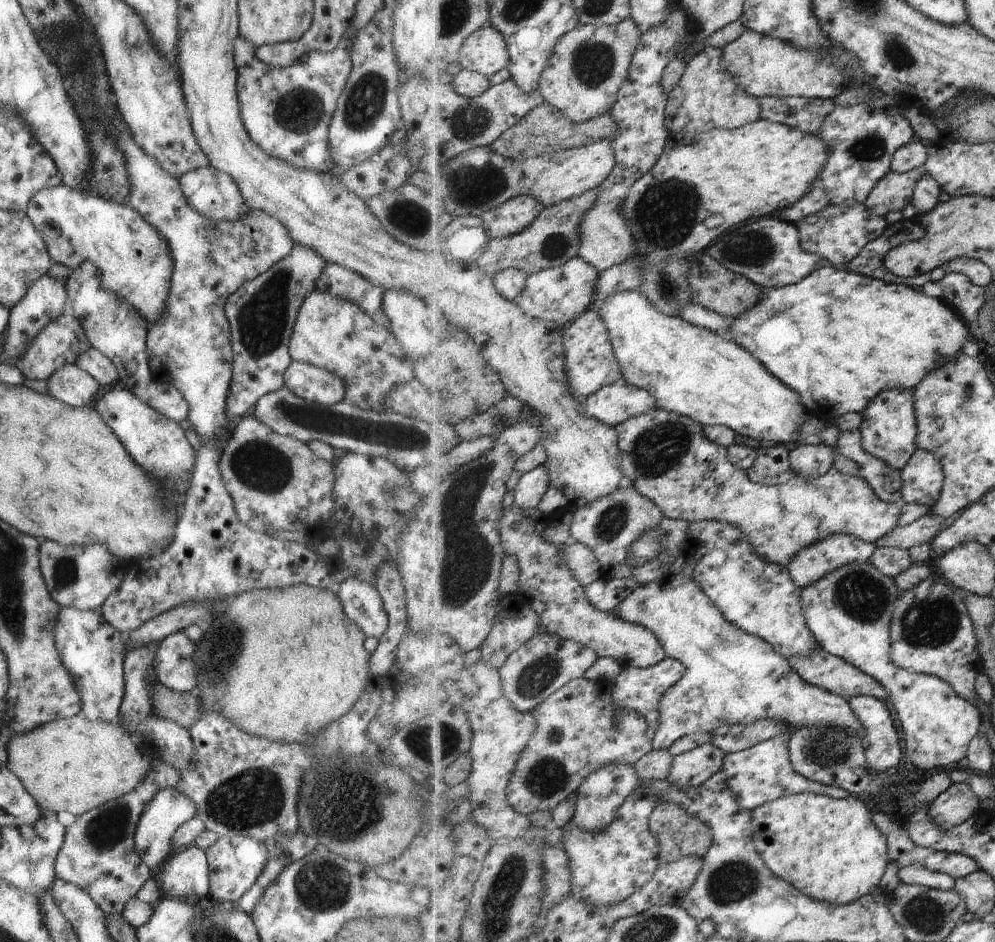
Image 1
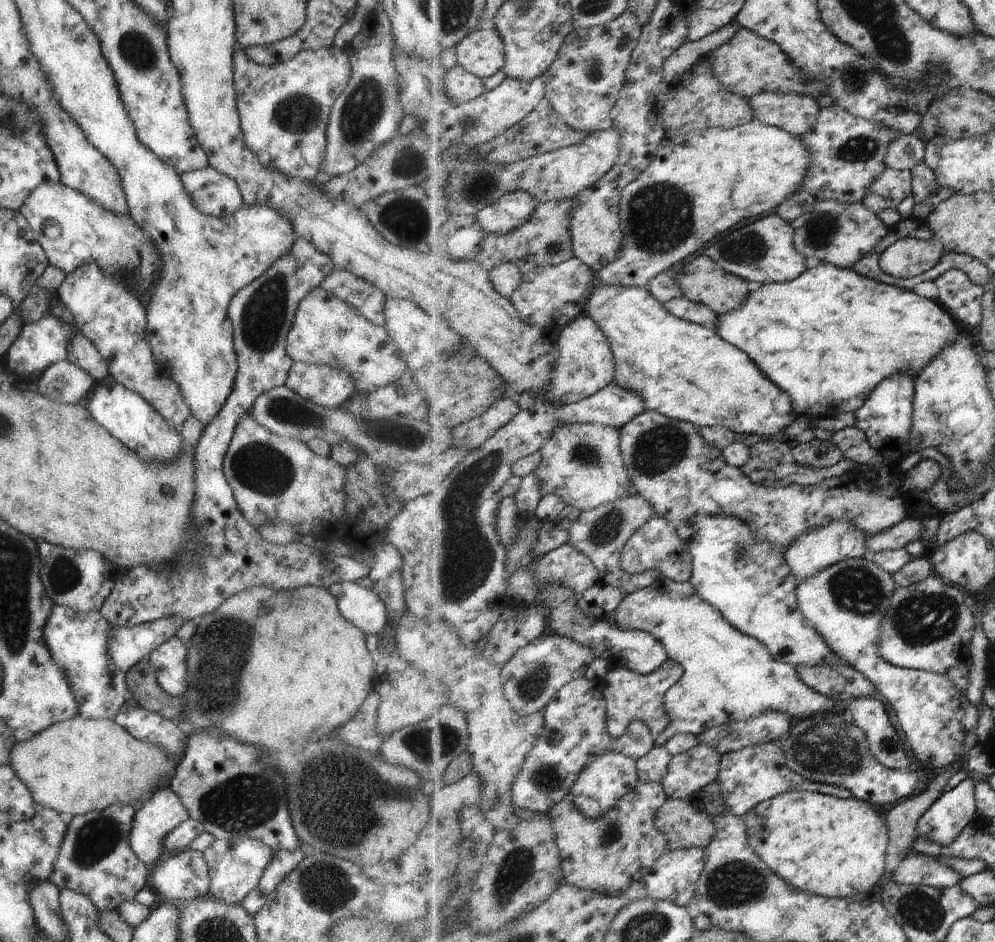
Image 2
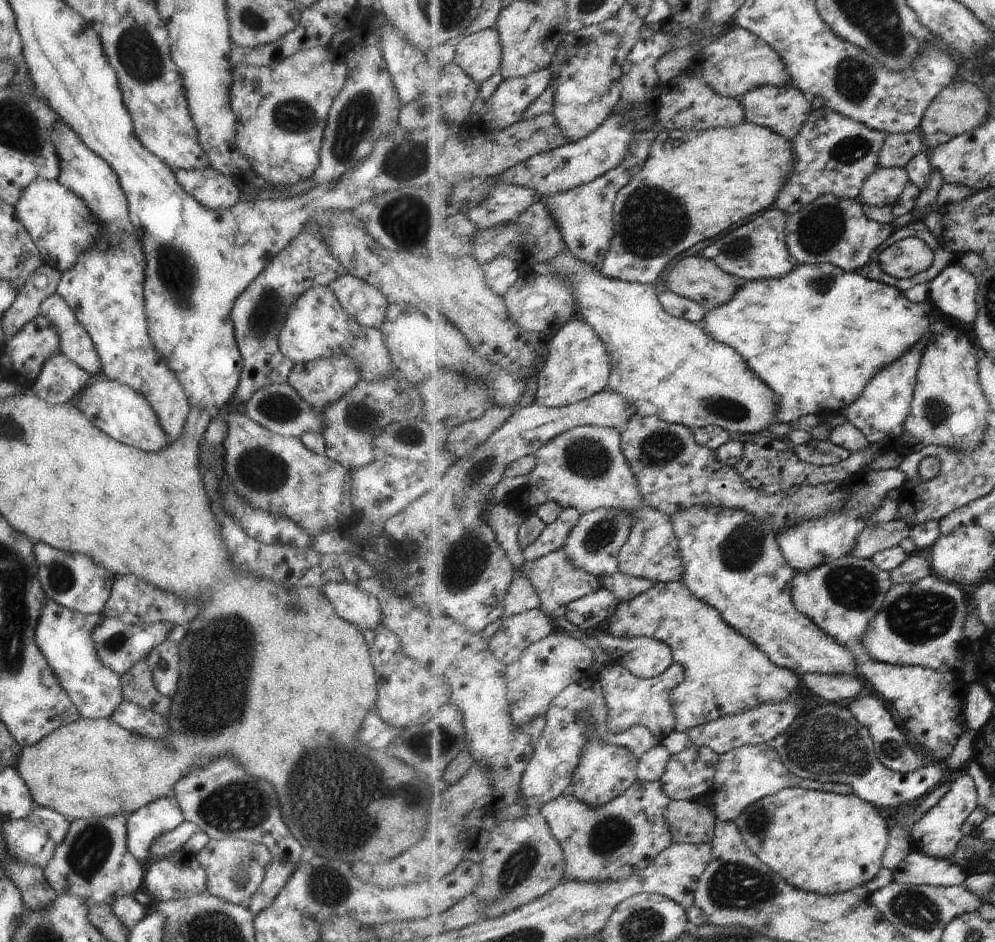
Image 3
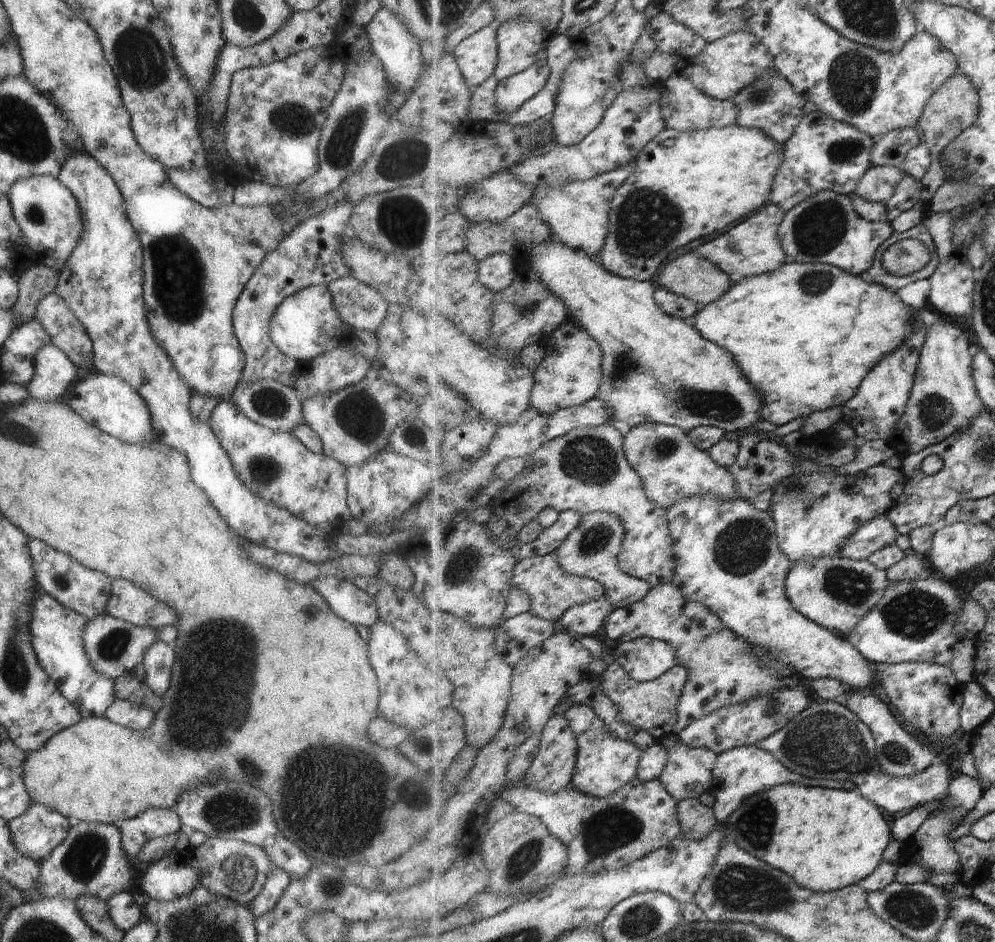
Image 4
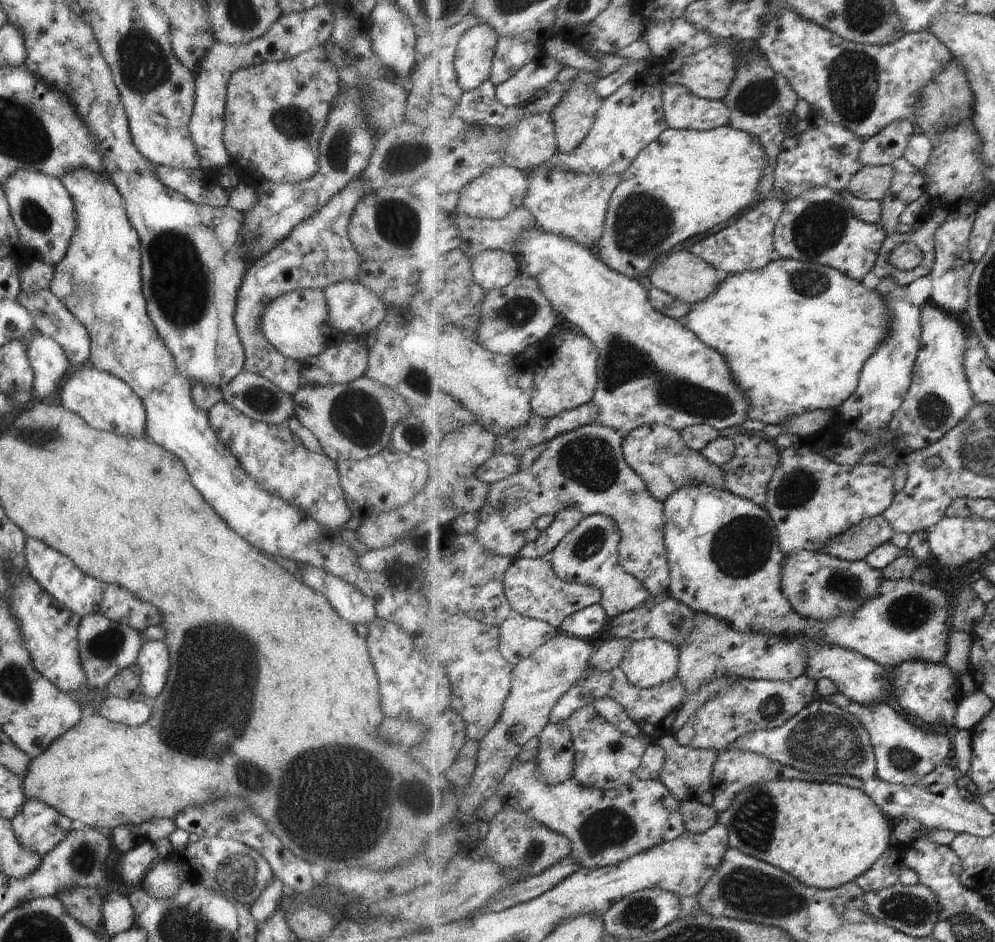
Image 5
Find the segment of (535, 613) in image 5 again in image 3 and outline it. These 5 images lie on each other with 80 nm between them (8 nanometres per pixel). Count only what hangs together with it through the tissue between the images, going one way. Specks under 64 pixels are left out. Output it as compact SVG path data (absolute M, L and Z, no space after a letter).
M564 549L556 550L544 557L539 557L534 561L526 561L522 570L528 577L533 588L537 592L543 612L553 612L558 614L563 612L565 606L574 600L580 599L585 595L598 591L601 587L601 581L590 572L575 567L572 560L567 556Z

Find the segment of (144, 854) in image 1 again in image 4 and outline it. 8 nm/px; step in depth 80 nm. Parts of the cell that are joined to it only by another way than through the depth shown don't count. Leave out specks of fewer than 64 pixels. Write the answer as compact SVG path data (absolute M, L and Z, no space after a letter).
M149 807L137 816L121 820L117 828L122 851L133 860L145 842L171 834L179 830L181 824L172 807Z

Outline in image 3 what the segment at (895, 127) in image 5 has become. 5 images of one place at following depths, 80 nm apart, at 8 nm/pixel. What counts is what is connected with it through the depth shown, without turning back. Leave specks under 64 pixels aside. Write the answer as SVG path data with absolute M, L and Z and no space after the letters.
M917 131L910 133L891 133L880 152L881 167L901 167L905 169L927 146Z

